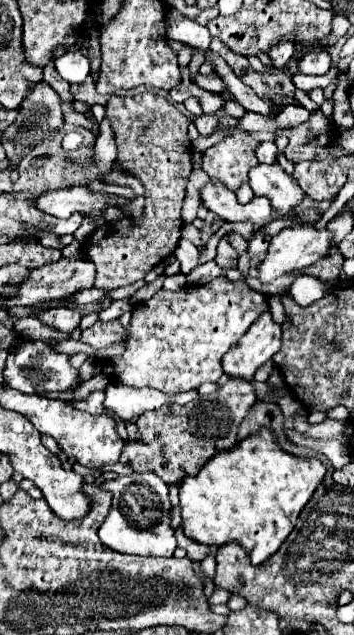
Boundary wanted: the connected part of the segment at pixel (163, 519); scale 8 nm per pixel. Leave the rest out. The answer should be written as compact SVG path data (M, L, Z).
M153 472L119 476L111 482L101 484L105 490L113 492L113 504L99 528L99 538L107 548L123 554L137 556L173 556L177 542L175 530L171 528L171 500L167 484Z

